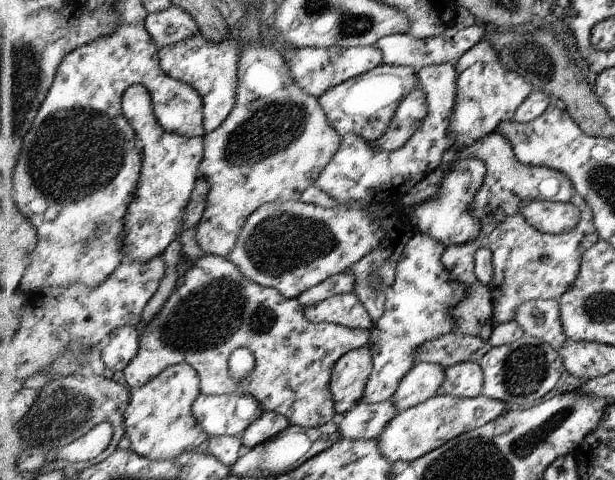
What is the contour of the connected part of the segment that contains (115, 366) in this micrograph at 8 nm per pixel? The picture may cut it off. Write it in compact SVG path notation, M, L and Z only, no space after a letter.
M126 326L110 335L102 346L104 361L114 371L125 371L132 359L140 353L142 334L138 326Z

